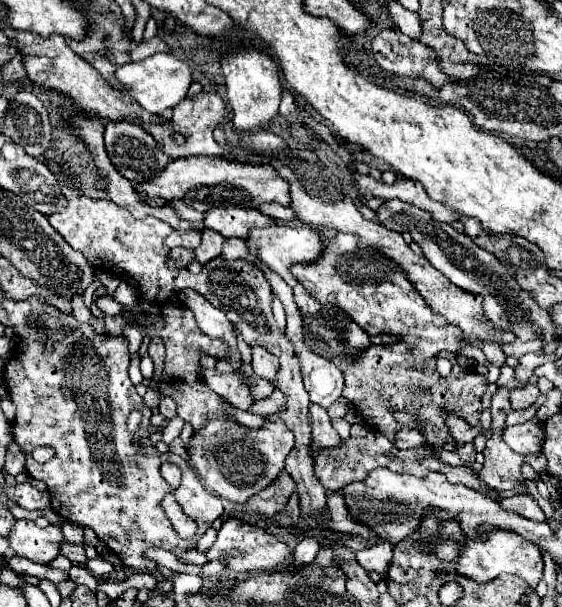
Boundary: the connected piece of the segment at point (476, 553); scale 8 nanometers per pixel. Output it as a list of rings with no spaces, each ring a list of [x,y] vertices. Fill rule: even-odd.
[[[495,530],[489,534],[487,540],[467,538],[463,544],[457,544],[455,540],[445,540],[445,542],[437,542],[437,544],[431,542],[429,548],[433,548],[433,546],[435,546],[435,552],[441,560],[455,562],[459,574],[465,574],[465,576],[469,576],[481,584],[495,580],[503,572],[523,578],[531,588],[537,588],[537,584],[543,580],[543,558],[541,558],[537,544],[525,540],[517,532]]]

